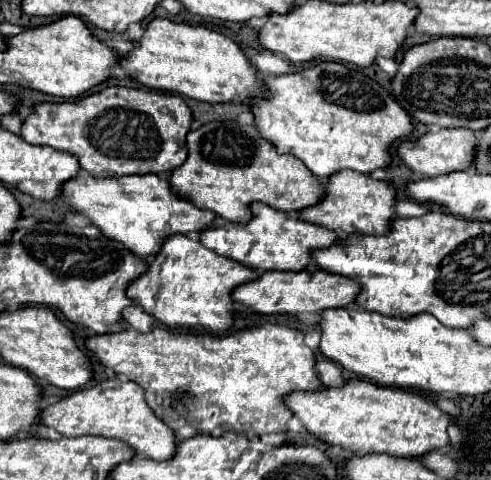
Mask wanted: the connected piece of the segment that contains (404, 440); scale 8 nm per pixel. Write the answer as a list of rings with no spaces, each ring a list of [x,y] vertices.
[[[352,379],[342,387],[290,393],[286,405],[312,435],[328,445],[340,445],[354,455],[386,453],[402,459],[416,459],[450,445],[446,429],[452,423],[452,415],[444,413],[434,401],[428,401],[420,391],[380,387]]]

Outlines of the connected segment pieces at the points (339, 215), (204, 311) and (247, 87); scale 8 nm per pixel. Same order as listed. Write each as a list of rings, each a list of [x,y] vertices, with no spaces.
[[[340,171],[334,173],[326,187],[326,199],[314,207],[300,211],[304,221],[322,225],[332,231],[342,231],[342,235],[386,235],[394,221],[396,189],[384,181],[372,179],[370,175],[358,171]]]
[[[172,235],[148,265],[148,271],[128,287],[128,297],[168,327],[188,329],[200,325],[200,329],[210,333],[226,333],[234,325],[232,291],[254,279],[258,279],[258,271],[216,255],[198,243],[196,237]]]
[[[154,19],[138,41],[138,47],[124,55],[120,67],[146,87],[186,95],[212,105],[232,103],[236,97],[246,103],[250,101],[250,93],[266,89],[258,69],[254,69],[250,59],[232,39],[206,27],[172,23],[168,19]]]

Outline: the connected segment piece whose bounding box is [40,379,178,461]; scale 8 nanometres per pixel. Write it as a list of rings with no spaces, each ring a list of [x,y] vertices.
[[[108,379],[94,387],[80,389],[68,397],[64,397],[56,405],[48,405],[42,415],[42,423],[56,429],[64,437],[82,437],[82,435],[98,435],[98,437],[114,437],[134,447],[138,457],[162,461],[172,459],[176,455],[176,433],[160,421],[154,411],[148,407],[144,399],[144,389],[132,381]]]

